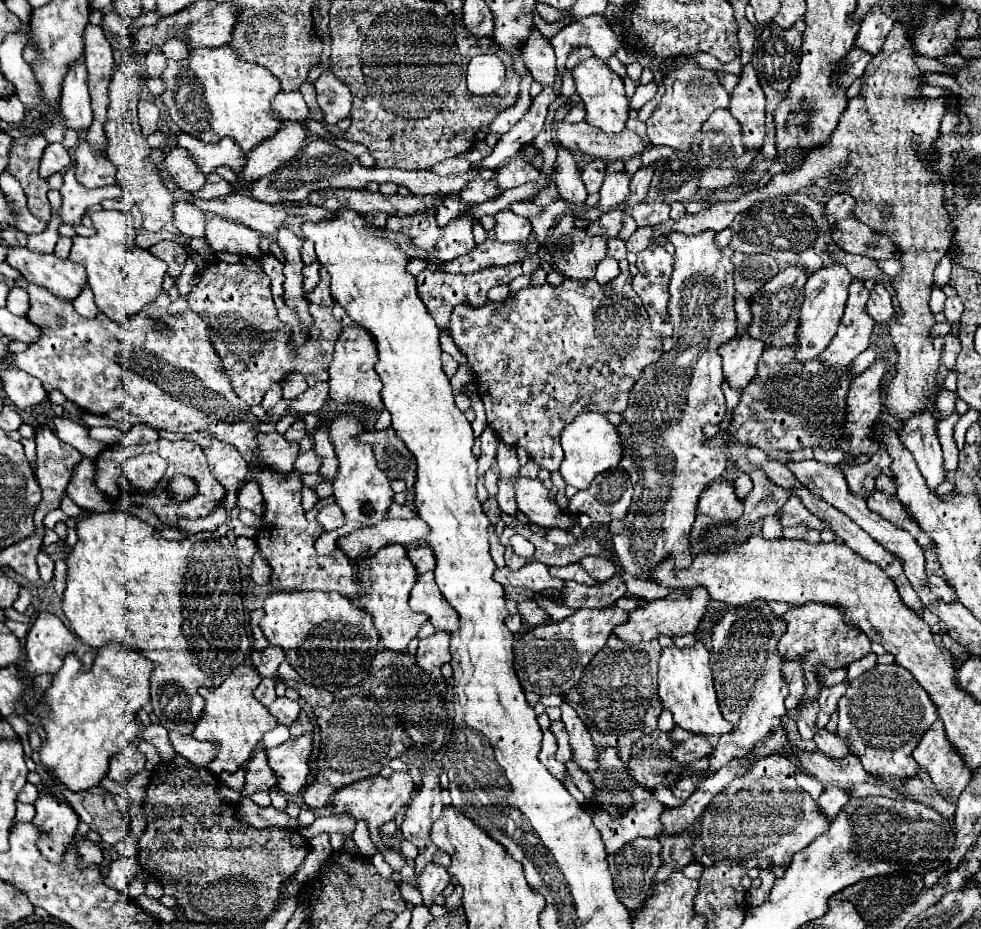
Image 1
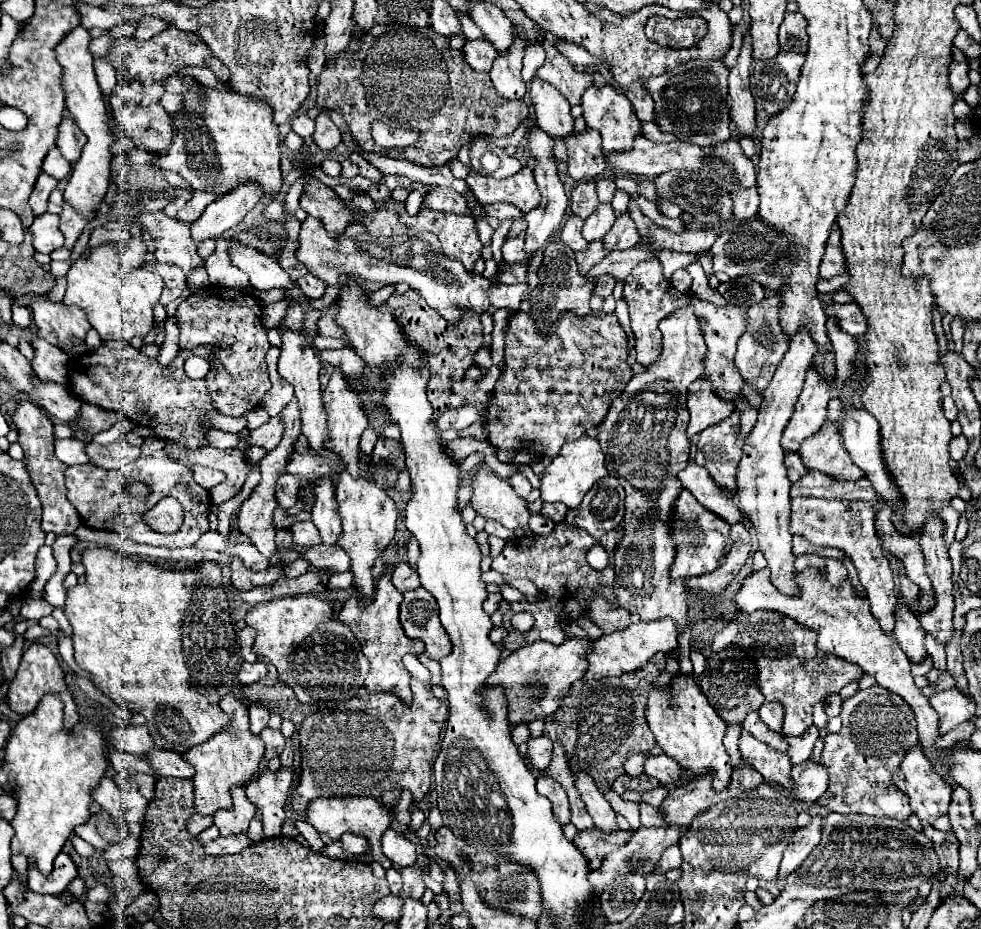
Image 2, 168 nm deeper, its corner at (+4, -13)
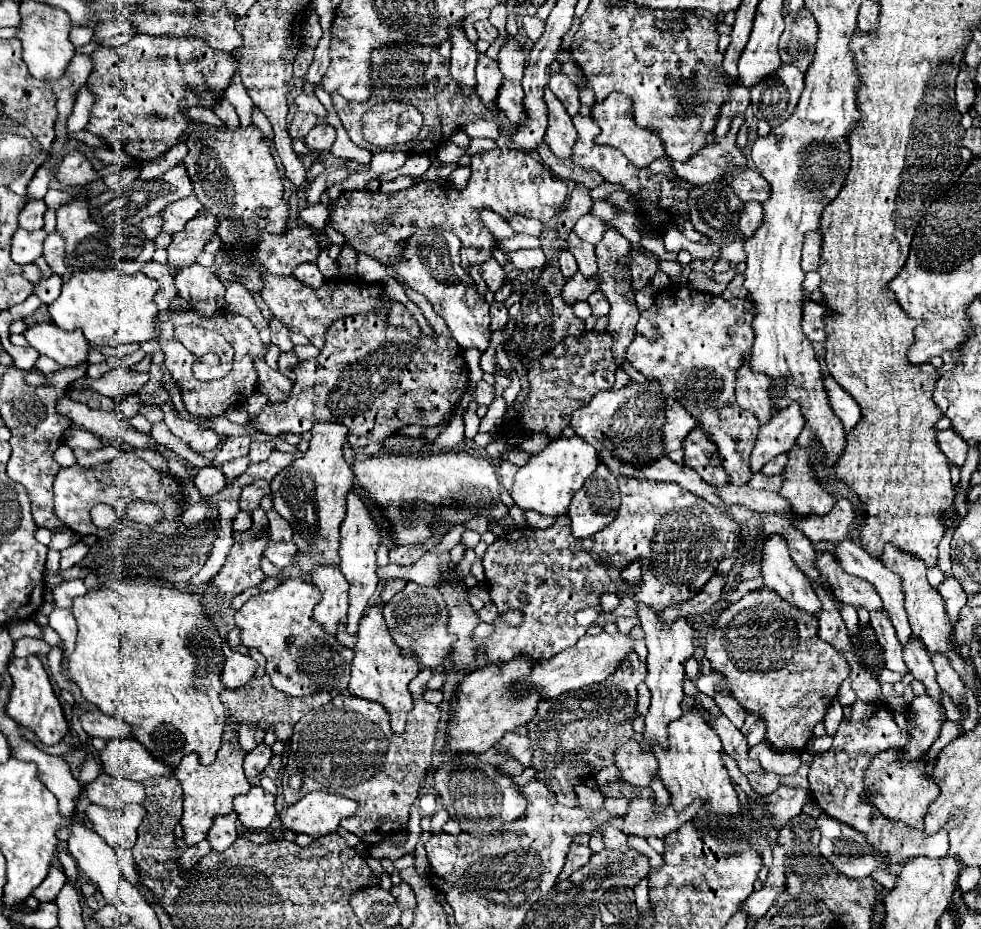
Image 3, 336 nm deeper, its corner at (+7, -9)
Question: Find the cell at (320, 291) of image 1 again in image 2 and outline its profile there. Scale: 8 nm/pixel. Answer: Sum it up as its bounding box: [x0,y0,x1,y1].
[297,274,327,298]

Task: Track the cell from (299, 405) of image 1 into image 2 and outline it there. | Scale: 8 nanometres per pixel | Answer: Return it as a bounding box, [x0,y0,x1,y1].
[247,418,283,452]

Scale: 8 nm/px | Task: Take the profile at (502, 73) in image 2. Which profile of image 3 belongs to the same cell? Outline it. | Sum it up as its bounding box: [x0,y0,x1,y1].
[496,82,524,124]

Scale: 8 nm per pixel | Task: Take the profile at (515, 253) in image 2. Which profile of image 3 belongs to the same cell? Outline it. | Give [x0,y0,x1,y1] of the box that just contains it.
[508,248,546,272]

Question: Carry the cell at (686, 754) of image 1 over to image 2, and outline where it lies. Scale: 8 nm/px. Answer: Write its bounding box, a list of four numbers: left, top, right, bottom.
[643,754,683,786]

